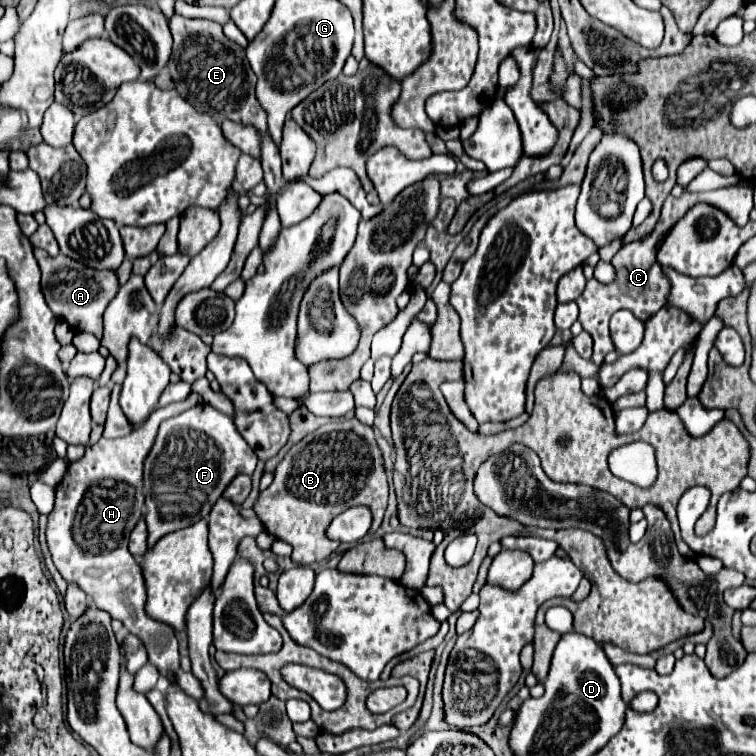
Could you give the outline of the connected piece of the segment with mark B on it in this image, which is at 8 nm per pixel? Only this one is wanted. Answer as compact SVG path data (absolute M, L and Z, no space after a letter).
M344 418L320 426L288 450L274 470L272 484L258 496L254 512L268 534L294 548L292 560L308 566L334 552L334 542L324 534L334 516L350 506L368 506L372 510L370 534L374 534L382 524L386 500L388 480L374 430L356 418Z

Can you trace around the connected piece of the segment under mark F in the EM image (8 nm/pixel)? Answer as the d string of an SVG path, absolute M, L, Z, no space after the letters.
M198 404L174 418L164 420L144 462L144 518L148 524L148 546L152 548L152 544L164 534L206 518L228 482L238 474L250 476L256 462L256 454L248 448L232 420L210 404Z

